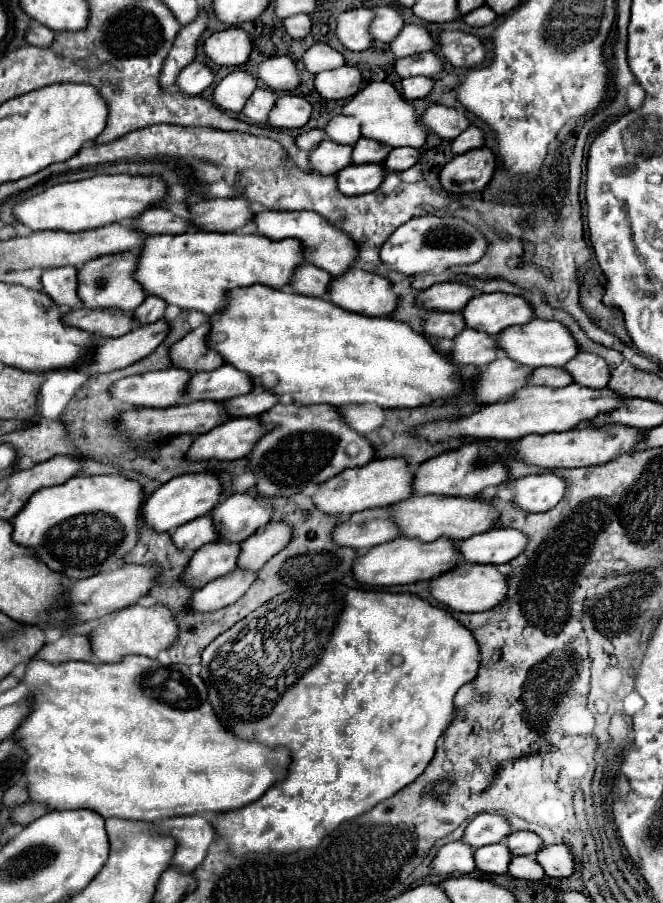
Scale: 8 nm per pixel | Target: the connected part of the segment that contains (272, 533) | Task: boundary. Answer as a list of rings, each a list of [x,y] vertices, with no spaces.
[[[269,522],[267,526],[259,528],[255,536],[247,538],[241,544],[241,552],[237,558],[237,568],[257,572],[263,564],[281,552],[291,540],[291,528],[285,522]]]

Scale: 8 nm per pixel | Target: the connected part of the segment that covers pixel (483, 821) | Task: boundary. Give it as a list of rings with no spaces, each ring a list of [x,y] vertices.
[[[479,814],[473,818],[473,822],[465,828],[463,842],[479,848],[495,842],[503,842],[511,834],[511,828],[507,828],[507,822],[499,814]]]

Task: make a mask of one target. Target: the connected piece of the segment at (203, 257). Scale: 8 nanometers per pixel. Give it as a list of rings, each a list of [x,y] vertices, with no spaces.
[[[185,232],[177,236],[147,236],[139,252],[135,280],[145,288],[147,294],[155,294],[167,304],[175,304],[181,310],[199,310],[207,316],[215,316],[227,302],[227,294],[235,286],[265,284],[271,288],[283,288],[291,282],[293,268],[303,262],[299,256],[299,244],[295,240],[267,240],[259,234],[219,234],[219,232]]]

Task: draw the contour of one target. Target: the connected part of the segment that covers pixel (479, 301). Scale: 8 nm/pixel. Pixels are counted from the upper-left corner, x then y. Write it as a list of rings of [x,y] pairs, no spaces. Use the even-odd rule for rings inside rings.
[[[501,292],[473,296],[461,314],[467,328],[485,332],[489,336],[497,336],[503,332],[503,328],[515,324],[527,324],[533,318],[531,308],[527,308],[527,302],[521,296]]]

